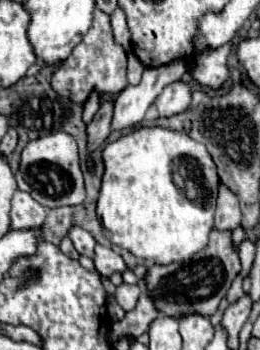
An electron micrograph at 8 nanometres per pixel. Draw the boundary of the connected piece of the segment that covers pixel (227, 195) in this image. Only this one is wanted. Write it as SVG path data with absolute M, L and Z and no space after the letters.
M225 185L219 187L217 211L215 211L215 229L219 231L233 231L241 225L241 209L235 193Z

